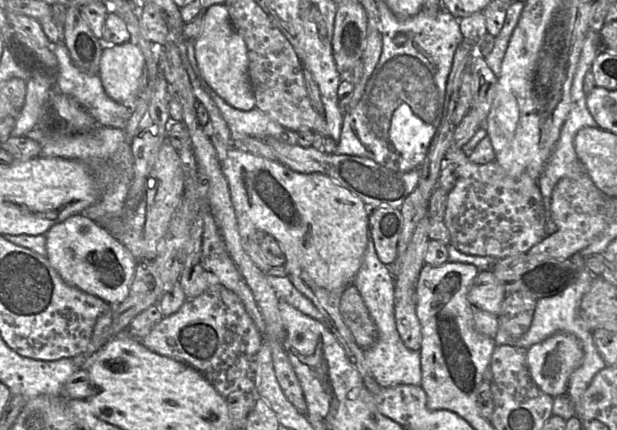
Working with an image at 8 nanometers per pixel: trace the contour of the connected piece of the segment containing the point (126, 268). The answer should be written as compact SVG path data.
M83 214L53 225L46 233L46 257L61 278L88 294L117 306L128 296L138 261L104 227Z

